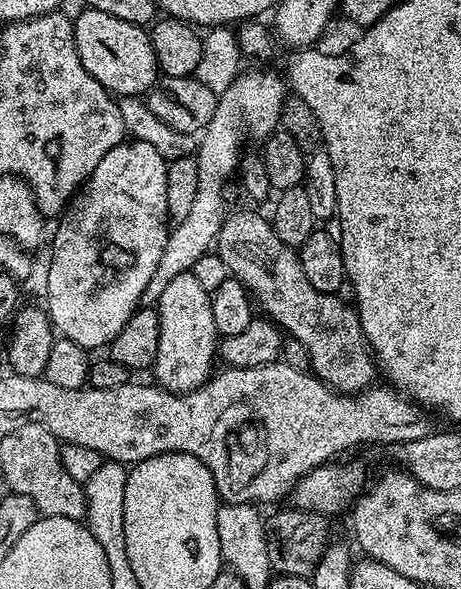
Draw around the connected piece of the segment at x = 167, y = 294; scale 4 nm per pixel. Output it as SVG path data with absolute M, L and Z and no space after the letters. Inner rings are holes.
M191 272L178 274L178 278L162 290L158 301L160 334L154 365L155 383L159 387L177 394L193 392L213 375L212 363L218 360L218 337L214 314L210 314L211 305L211 295L202 290L202 285L192 277Z

